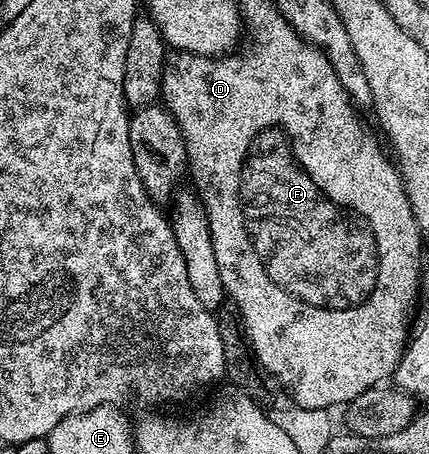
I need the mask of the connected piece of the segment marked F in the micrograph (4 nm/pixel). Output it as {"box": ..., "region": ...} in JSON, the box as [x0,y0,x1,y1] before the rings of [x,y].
{"box":[237,130,383,314],"region":[[[269,130],[267,134],[271,134],[271,140],[269,136],[267,140],[261,136],[253,152],[243,152],[237,174],[237,208],[247,242],[251,244],[263,274],[279,292],[313,310],[345,314],[345,310],[357,308],[359,302],[375,296],[379,290],[383,256],[373,220],[359,208],[335,200],[331,192],[315,180],[299,158],[289,130]]]}

